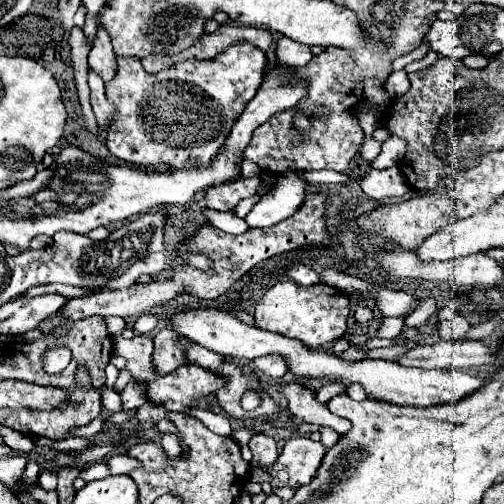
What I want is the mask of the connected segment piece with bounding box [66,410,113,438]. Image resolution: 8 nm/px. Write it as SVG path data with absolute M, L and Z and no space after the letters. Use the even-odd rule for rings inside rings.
M105 411L101 412L99 416L94 419L89 425L81 427L81 428L72 428L66 438L69 437L83 437L83 438L90 438L94 435L96 435L100 430L102 429L103 426L103 420L106 417L109 417L113 414L112 411Z

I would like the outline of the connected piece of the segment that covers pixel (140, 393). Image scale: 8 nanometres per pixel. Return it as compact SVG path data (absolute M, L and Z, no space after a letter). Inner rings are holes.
M132 378L120 393L122 401L122 410L128 411L130 409L138 409L147 402L147 397L141 383Z

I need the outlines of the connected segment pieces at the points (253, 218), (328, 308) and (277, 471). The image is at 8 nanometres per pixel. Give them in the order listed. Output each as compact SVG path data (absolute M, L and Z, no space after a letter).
M288 171L278 177L276 185L252 207L244 217L248 227L272 227L288 217L292 217L302 201L306 191L306 179L300 171Z
M282 281L270 287L264 297L254 301L254 325L266 331L280 333L290 339L300 339L306 347L320 349L326 343L340 339L346 331L346 319L350 313L350 299L338 289L324 283L300 287L292 281Z
M294 437L288 439L284 445L282 455L276 459L272 467L262 467L260 463L252 461L252 467L264 469L272 481L272 489L278 487L292 487L298 489L302 485L308 485L322 463L322 457L326 453L326 447L322 443L314 443L306 437Z

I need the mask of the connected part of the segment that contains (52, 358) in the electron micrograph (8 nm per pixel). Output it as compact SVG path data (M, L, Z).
M50 347L44 351L42 365L44 365L44 371L50 371L50 375L64 371L68 363L70 363L68 347Z

